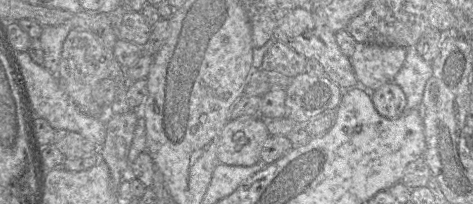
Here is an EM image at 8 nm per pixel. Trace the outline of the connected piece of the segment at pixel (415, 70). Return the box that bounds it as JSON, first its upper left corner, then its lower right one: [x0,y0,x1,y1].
[392,45,432,110]

